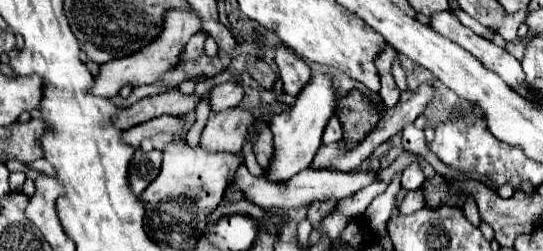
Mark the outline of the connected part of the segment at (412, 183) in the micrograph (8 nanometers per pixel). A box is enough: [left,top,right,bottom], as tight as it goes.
[401,164,425,190]

